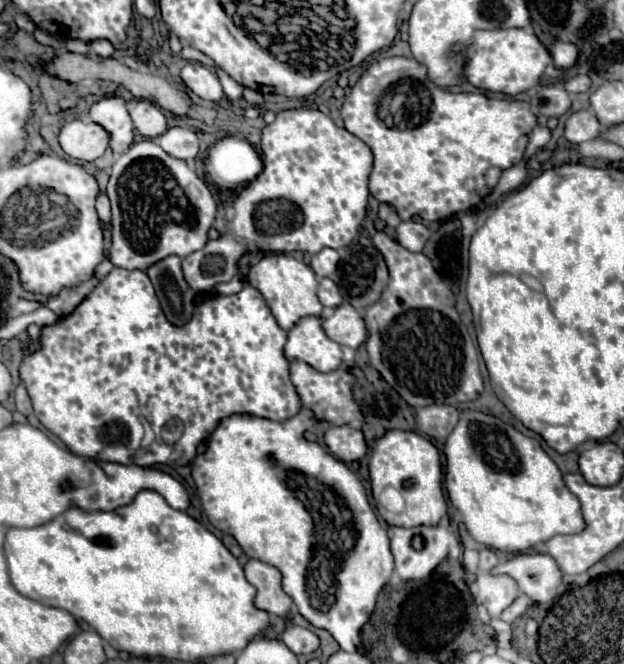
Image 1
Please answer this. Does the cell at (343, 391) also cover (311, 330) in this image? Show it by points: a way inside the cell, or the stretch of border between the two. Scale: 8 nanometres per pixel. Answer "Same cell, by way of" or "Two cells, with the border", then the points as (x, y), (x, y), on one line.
Two cells, with the border (289, 361), (304, 361), (304, 364), (310, 365), (313, 369), (316, 369), (321, 373), (330, 373), (331, 371), (337, 371), (337, 369), (344, 367)

